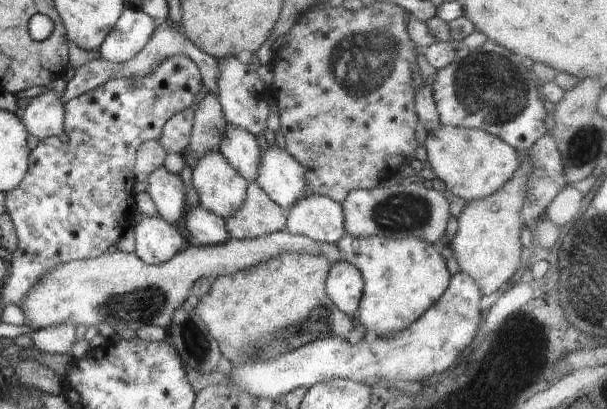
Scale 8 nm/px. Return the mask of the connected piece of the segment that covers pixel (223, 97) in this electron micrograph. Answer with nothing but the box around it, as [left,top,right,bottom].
[217,56,267,136]

